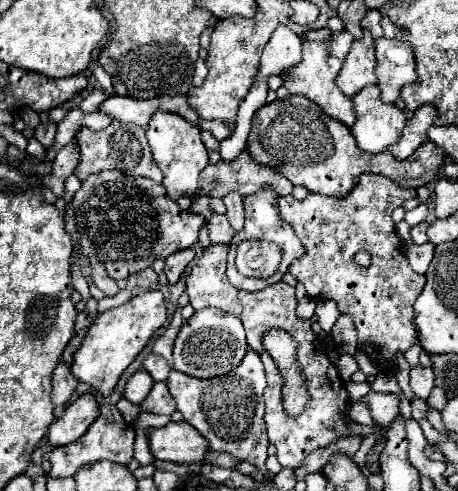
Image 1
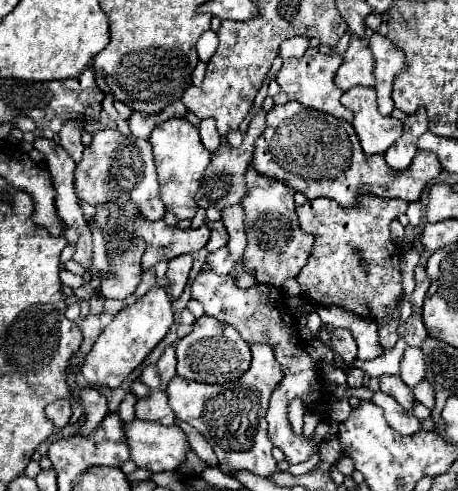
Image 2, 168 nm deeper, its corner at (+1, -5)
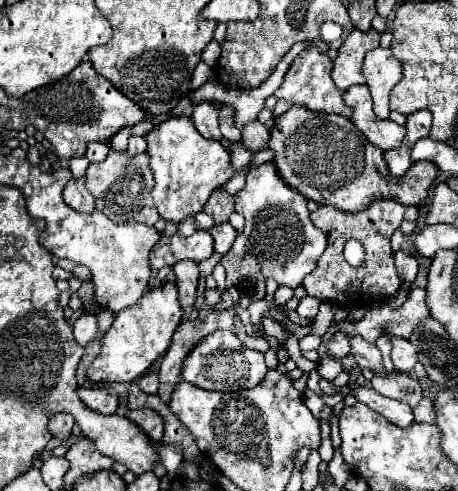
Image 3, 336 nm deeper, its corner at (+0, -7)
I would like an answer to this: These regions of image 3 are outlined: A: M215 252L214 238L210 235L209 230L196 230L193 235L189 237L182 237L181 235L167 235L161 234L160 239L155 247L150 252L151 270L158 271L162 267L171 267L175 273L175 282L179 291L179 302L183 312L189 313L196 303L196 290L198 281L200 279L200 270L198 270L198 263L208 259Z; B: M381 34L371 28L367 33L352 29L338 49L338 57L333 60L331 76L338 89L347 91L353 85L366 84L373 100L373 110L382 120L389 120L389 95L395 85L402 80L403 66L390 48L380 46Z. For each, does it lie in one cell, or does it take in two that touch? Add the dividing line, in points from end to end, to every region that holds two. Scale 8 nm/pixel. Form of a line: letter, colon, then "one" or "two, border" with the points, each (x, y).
A: two, border (196, 264), (192, 260), (185, 259), (179, 260), (171, 267)
B: two, border (379, 46), (370, 50), (363, 58), (361, 75), (366, 83)

